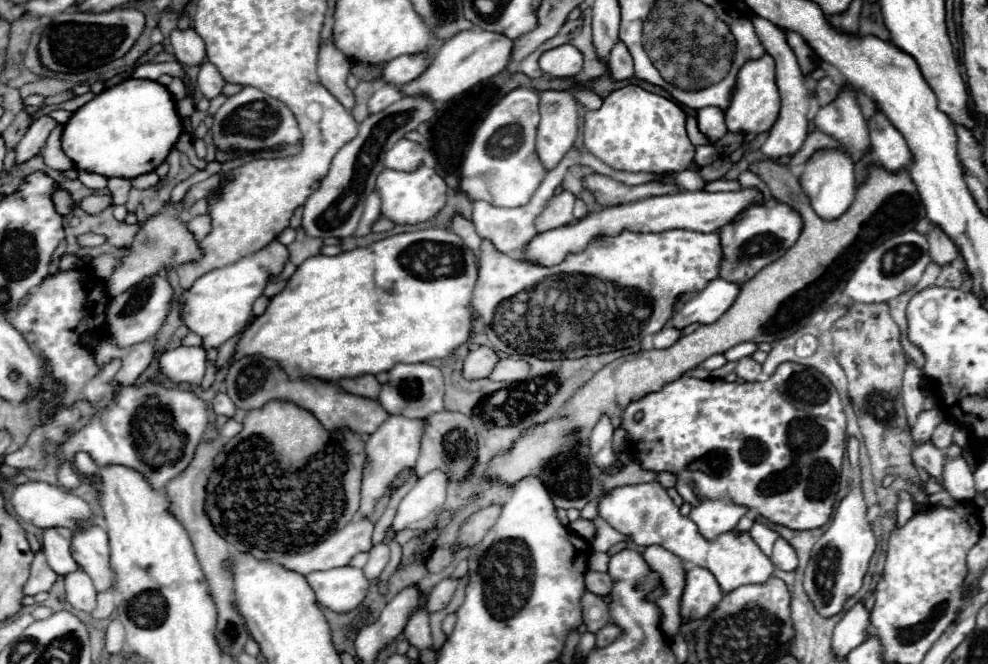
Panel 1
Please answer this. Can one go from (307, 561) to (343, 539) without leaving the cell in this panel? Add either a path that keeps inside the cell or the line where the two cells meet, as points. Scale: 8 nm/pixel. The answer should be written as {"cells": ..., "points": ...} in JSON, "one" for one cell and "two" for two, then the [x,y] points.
{"cells":"one","points":[[325,550]]}

